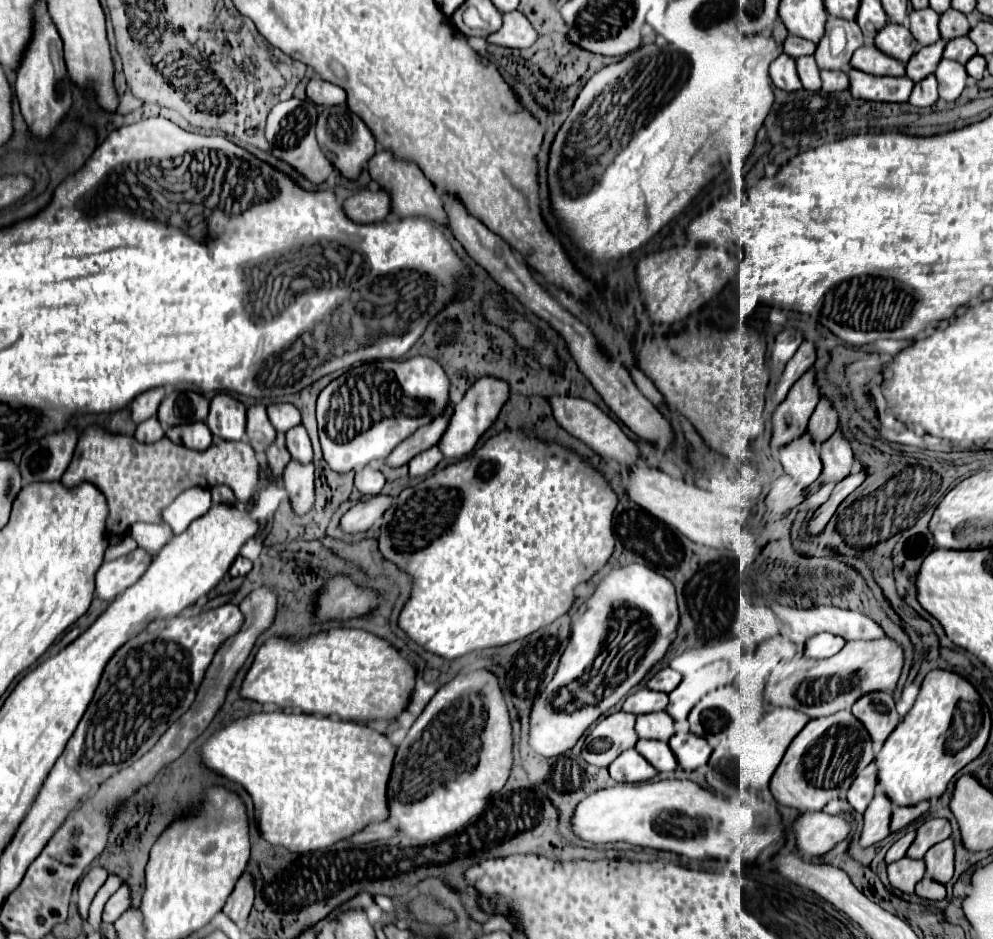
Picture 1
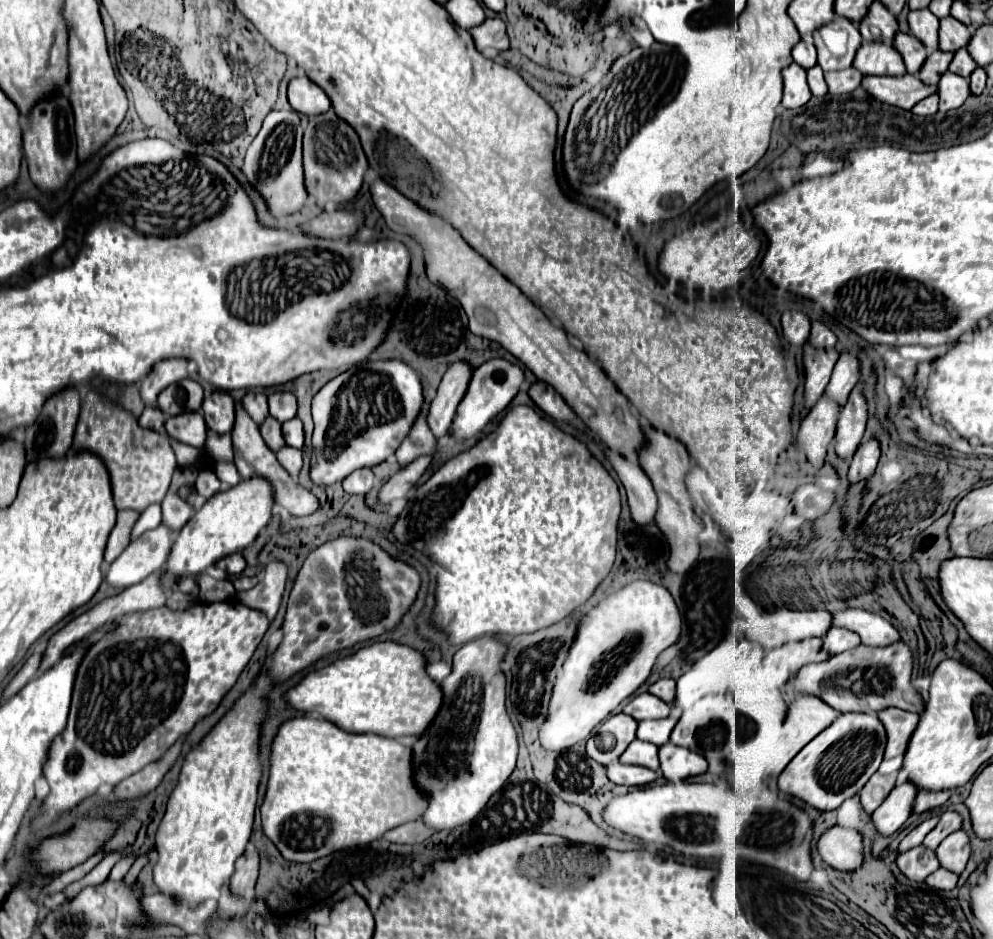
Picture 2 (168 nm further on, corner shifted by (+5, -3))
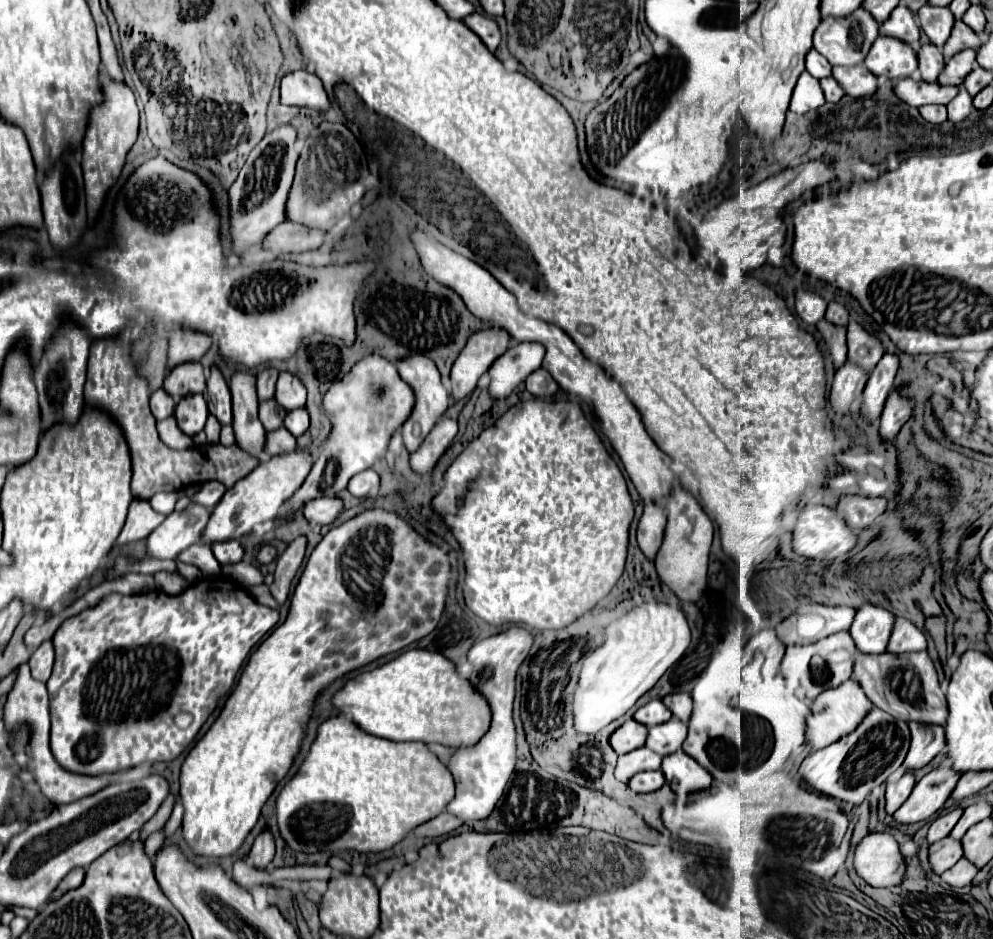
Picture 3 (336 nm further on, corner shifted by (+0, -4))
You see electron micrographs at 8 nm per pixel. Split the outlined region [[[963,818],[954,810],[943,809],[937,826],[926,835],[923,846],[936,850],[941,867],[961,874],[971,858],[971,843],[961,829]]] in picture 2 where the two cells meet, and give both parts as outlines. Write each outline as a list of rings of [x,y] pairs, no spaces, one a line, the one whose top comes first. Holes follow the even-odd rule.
[[[943,809],[940,813],[940,821],[937,826],[926,835],[923,840],[923,846],[932,850],[936,850],[945,837],[960,830],[963,825],[963,818],[954,810]]]
[[[963,829],[954,831],[954,833],[945,837],[936,849],[941,867],[952,870],[953,873],[961,874],[972,854],[969,840]]]

